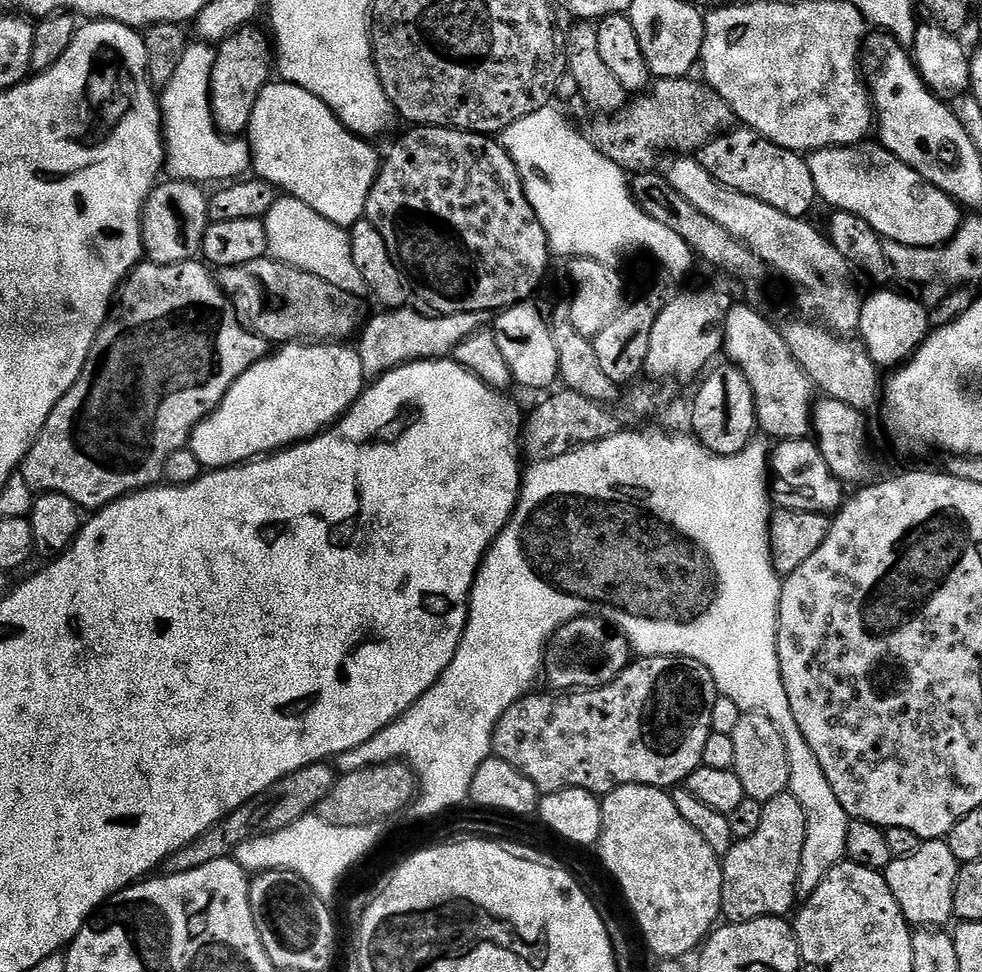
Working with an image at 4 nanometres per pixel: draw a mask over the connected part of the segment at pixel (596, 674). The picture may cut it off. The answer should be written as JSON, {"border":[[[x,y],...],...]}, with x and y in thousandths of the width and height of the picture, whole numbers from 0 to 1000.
{"border":[[[592,636],[572,643],[554,669],[552,700],[570,714],[612,708],[620,704],[642,682],[642,668],[630,653],[624,652],[610,637]]]}

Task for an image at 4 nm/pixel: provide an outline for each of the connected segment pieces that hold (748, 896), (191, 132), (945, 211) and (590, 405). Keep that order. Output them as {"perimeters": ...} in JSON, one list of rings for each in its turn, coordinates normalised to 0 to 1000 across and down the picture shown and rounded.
{"perimeters":[[[[805,817],[789,819],[777,828],[768,858],[764,858],[759,864],[748,865],[744,874],[737,880],[735,883],[737,894],[734,895],[733,901],[731,900],[731,934],[736,941],[737,938],[741,941],[742,948],[771,947],[777,942],[798,944],[801,943],[802,937],[803,939],[808,937],[807,924],[811,924],[813,920],[813,901],[811,897],[807,898],[798,877],[812,876],[813,865],[821,852],[820,840],[821,836],[810,819]]],[[[192,48],[183,59],[181,70],[170,79],[170,86],[163,97],[164,131],[168,146],[168,178],[172,184],[187,188],[226,189],[247,182],[255,173],[254,153],[240,142],[227,141],[219,134],[215,111],[212,108],[212,88],[216,82],[220,55],[212,49]]],[[[881,147],[879,151],[864,149],[862,151],[836,152],[821,163],[831,204],[841,208],[850,217],[874,222],[877,229],[880,229],[887,238],[889,236],[892,240],[908,247],[906,249],[915,254],[957,254],[968,247],[980,229],[980,218],[977,211],[959,198],[945,197],[945,199],[929,195],[931,179],[926,176],[924,171],[893,147],[883,148]]],[[[563,402],[559,412],[554,412],[542,424],[542,429],[532,436],[532,469],[542,477],[551,477],[568,471],[572,467],[591,461],[594,457],[603,457],[606,453],[616,453],[632,443],[633,436],[623,424],[587,403]]]]}

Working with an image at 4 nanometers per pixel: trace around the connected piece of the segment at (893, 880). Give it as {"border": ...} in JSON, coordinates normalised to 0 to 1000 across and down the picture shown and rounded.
{"border":[[[964,863],[940,865],[937,872],[920,880],[909,883],[903,893],[899,894],[898,900],[922,948],[929,953],[963,950],[971,940],[969,916],[976,896],[974,880],[967,874]]]}

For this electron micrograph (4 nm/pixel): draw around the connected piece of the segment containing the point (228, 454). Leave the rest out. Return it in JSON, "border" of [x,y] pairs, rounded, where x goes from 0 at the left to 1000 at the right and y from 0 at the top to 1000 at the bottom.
{"border":[[[302,352],[288,355],[278,366],[273,366],[270,370],[254,373],[253,379],[240,390],[234,398],[232,404],[228,406],[228,412],[218,421],[214,427],[208,429],[208,433],[196,444],[193,460],[198,471],[204,476],[205,483],[219,484],[221,481],[236,481],[240,477],[252,477],[254,473],[260,473],[267,469],[275,469],[279,465],[285,465],[289,461],[296,461],[298,457],[307,457],[309,453],[316,453],[320,449],[338,439],[347,428],[357,422],[359,414],[371,404],[373,398],[373,388],[369,381],[366,361],[362,357],[353,358],[355,355],[350,352]]]}

